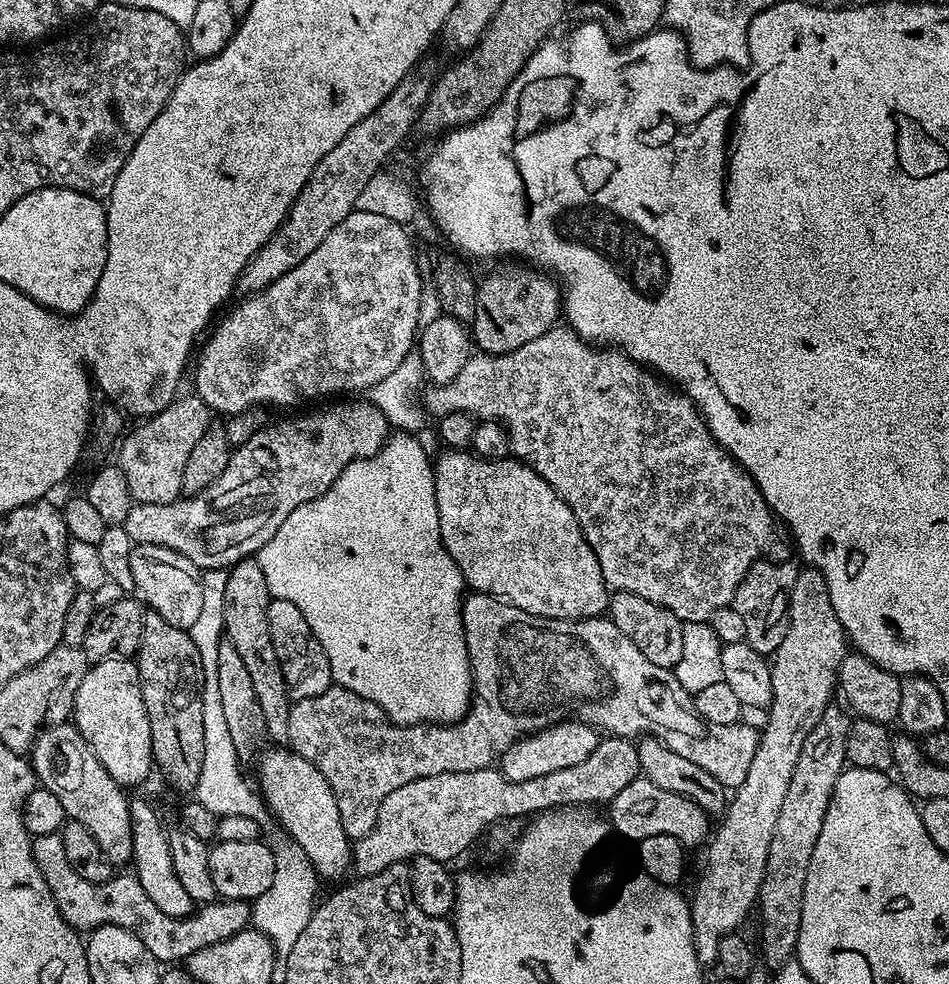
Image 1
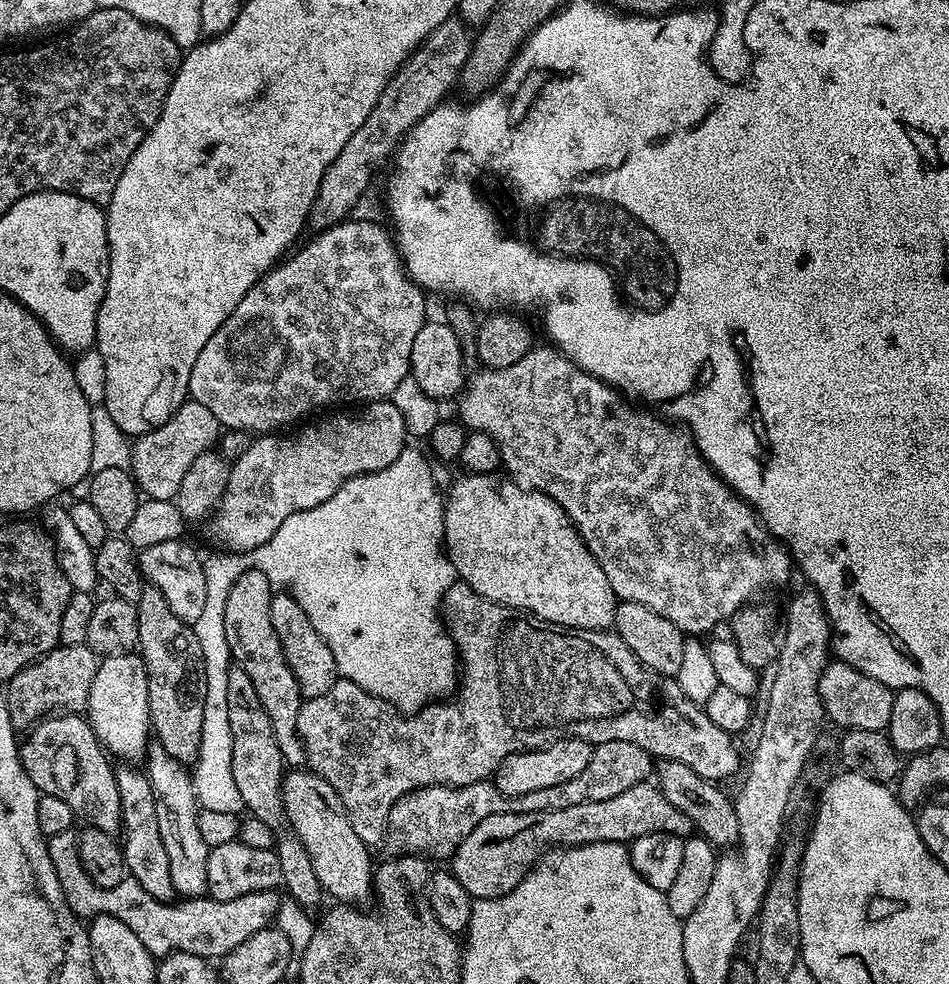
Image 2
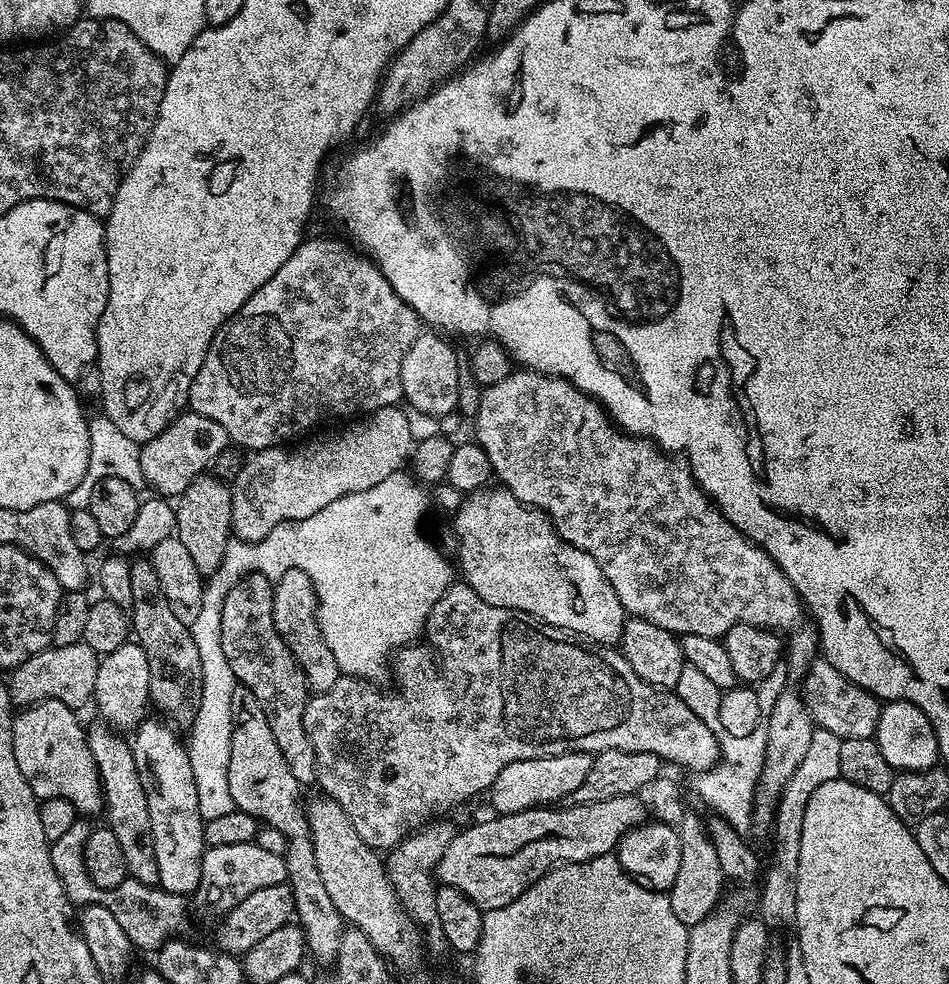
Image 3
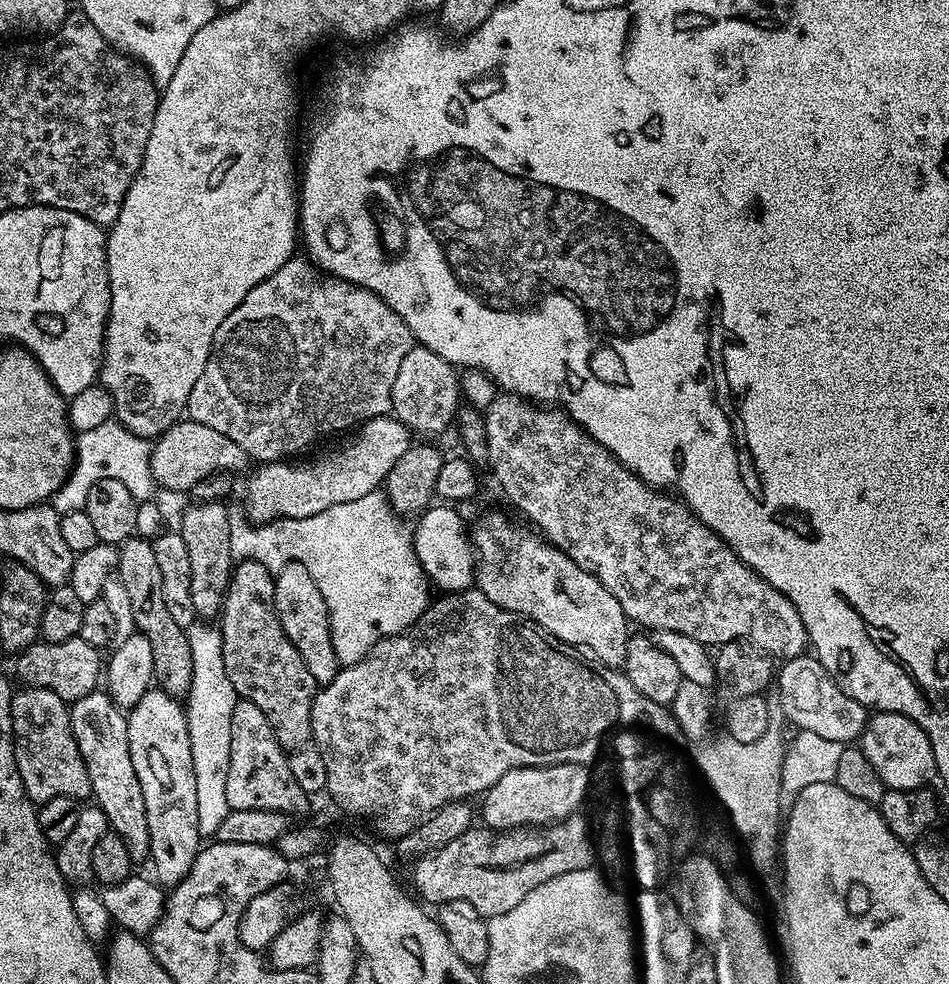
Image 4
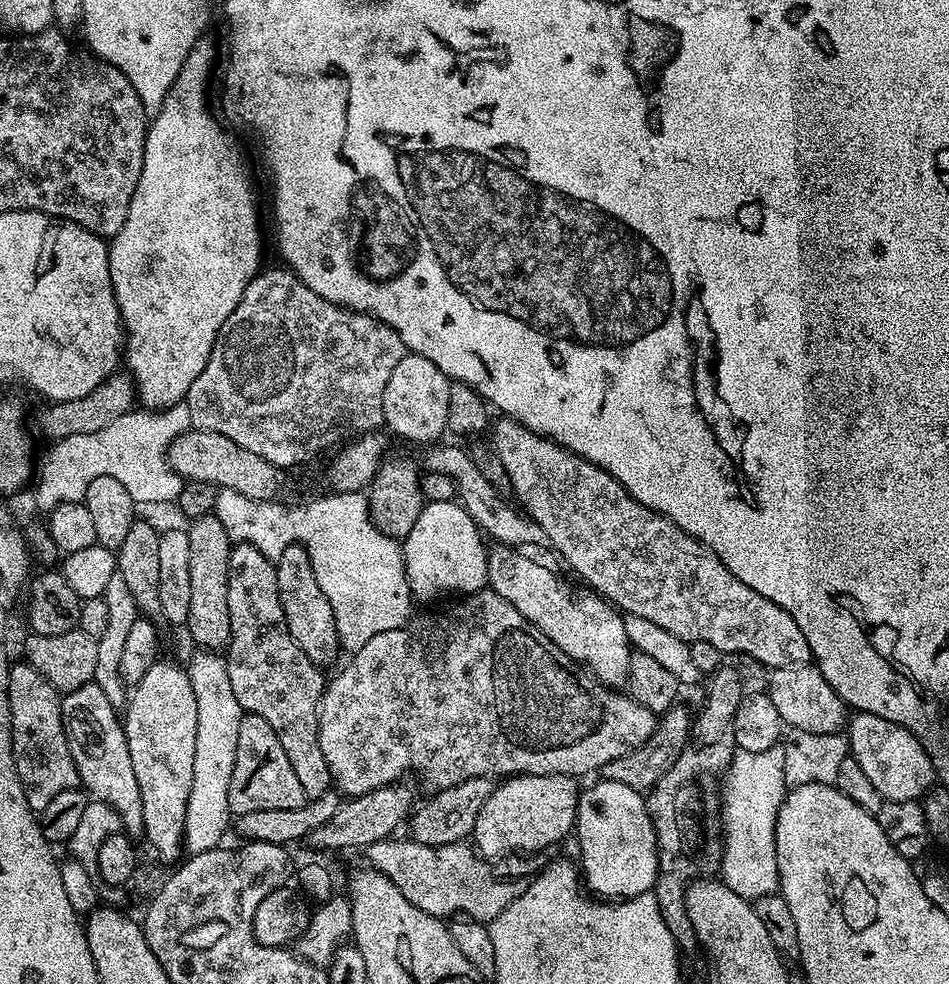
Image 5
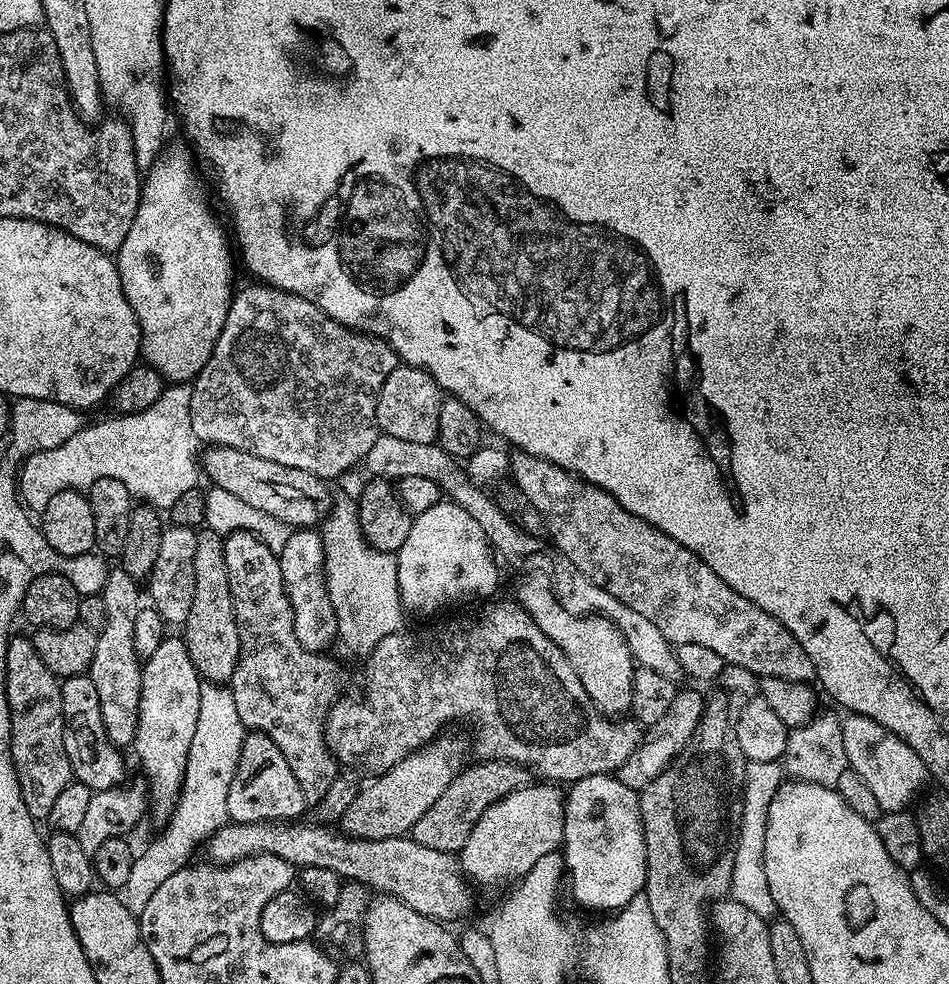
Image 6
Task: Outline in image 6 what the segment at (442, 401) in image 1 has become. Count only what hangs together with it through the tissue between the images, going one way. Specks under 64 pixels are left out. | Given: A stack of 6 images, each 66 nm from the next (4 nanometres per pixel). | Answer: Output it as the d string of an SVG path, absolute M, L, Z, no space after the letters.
M516 450L510 456L510 476L522 490L528 502L542 514L548 527L550 540L556 543L555 551L564 559L574 562L590 582L598 582L606 594L614 594L618 602L626 602L630 610L638 610L648 621L654 622L661 634L673 646L698 643L714 650L725 664L737 664L750 670L757 678L773 676L784 680L812 682L816 680L816 667L810 662L810 654L802 650L798 638L778 622L766 610L754 606L750 598L742 598L738 590L730 590L706 562L702 562L690 550L686 550L661 528L650 526L642 518L630 514L614 497L593 484L577 478L537 456Z

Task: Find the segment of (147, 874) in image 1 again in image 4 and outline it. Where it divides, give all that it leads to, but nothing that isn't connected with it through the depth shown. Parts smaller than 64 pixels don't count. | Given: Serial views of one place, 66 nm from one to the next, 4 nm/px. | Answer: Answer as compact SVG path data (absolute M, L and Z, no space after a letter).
M104 690L71 701L70 711L74 742L78 742L78 750L86 762L86 774L90 774L91 799L95 807L106 814L111 831L116 832L122 842L126 842L126 850L130 850L132 861L140 862L140 859L148 856L150 830L146 827L142 782L138 782L138 774L134 774L134 762L130 762L128 717Z

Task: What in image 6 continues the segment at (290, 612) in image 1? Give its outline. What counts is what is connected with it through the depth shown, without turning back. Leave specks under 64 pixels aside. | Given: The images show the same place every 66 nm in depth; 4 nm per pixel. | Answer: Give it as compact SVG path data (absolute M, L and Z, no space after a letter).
M312 528L292 530L284 545L278 549L278 555L282 566L282 582L294 612L294 634L298 642L306 646L306 650L327 653L327 648L338 640L338 618L334 614L334 602L330 602L324 577L324 540L319 531Z

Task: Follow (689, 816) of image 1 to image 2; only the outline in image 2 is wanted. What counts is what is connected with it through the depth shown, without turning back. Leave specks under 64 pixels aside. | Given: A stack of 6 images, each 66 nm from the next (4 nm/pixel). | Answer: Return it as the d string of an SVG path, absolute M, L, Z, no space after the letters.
M645 782L638 786L630 786L615 798L602 798L602 802L582 802L579 806L566 806L566 810L550 810L549 812L492 812L466 838L450 857L450 871L458 882L468 891L468 895L477 900L493 900L512 892L518 882L539 861L542 853L549 846L575 846L577 844L593 844L594 842L618 842L628 844L633 840L642 838L646 834L665 832L681 838L693 835L694 825L690 818L676 809L664 797L660 788L655 783Z

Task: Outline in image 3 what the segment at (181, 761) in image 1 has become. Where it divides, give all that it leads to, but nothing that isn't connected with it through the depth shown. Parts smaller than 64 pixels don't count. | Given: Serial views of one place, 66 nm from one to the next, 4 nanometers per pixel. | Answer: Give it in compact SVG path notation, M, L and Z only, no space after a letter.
M136 558L131 561L130 583L130 628L142 650L146 650L146 663L150 666L148 699L151 707L156 707L161 712L157 713L177 729L187 730L192 727L202 696L202 661L198 658L198 646L194 646L191 627L183 624L174 610L170 610L170 601L162 591L158 574L154 574L151 559Z

